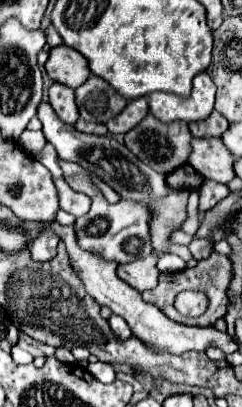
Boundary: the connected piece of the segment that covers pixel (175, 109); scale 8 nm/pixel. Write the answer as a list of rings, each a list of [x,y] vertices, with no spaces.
[[[199,73],[193,79],[193,91],[187,99],[169,93],[151,93],[149,111],[163,123],[171,121],[201,121],[207,119],[215,103],[215,83],[207,73]]]

